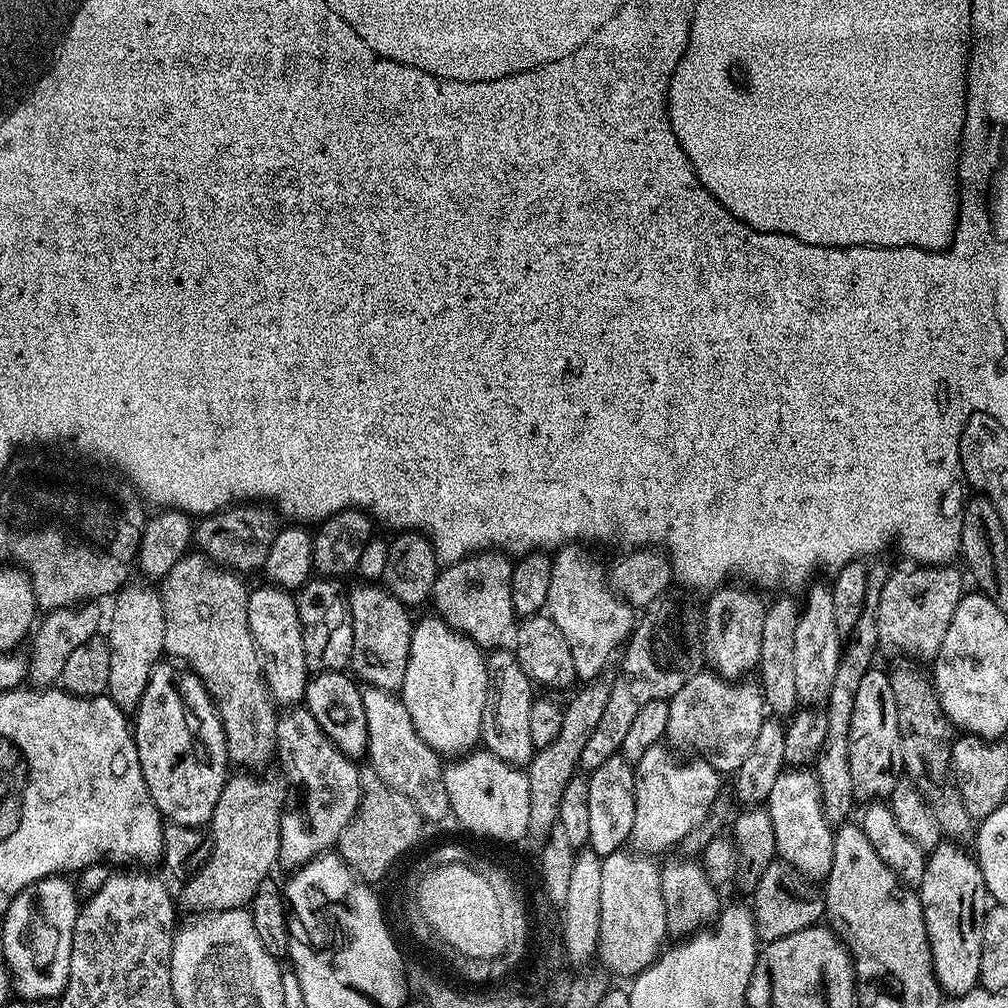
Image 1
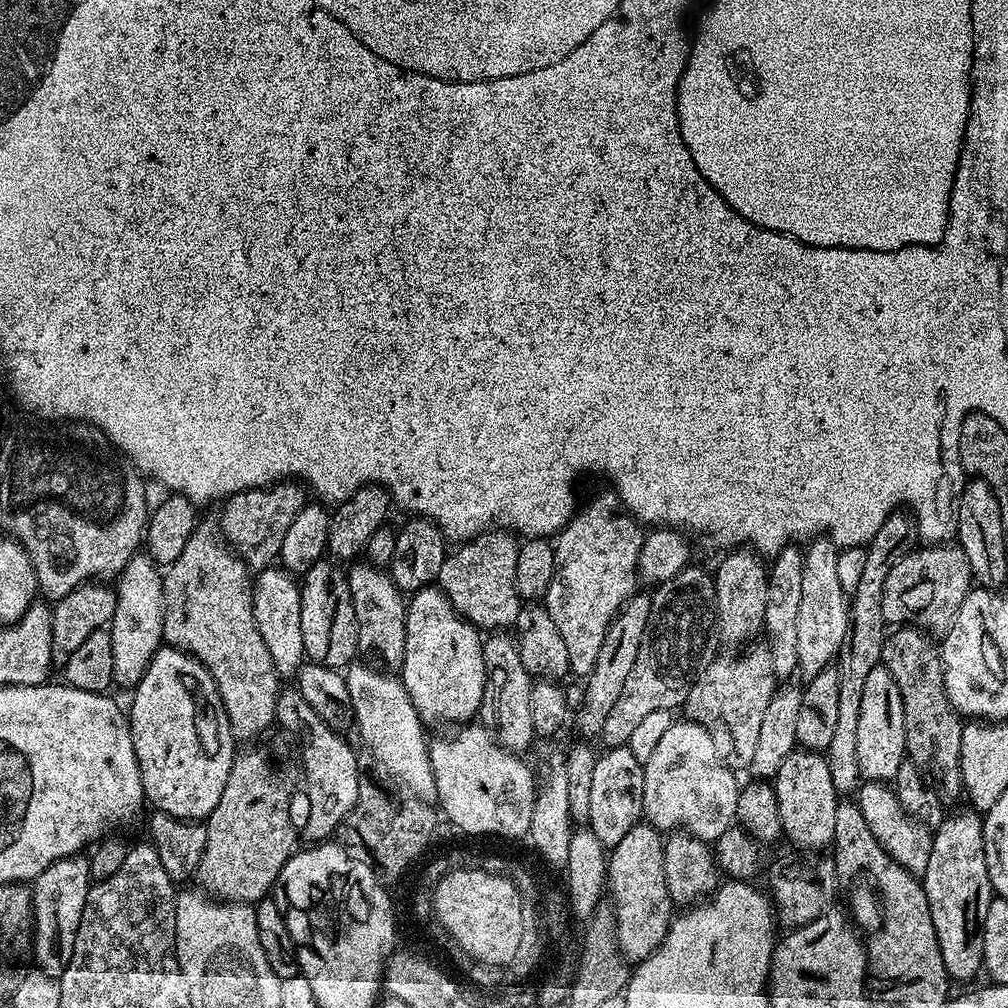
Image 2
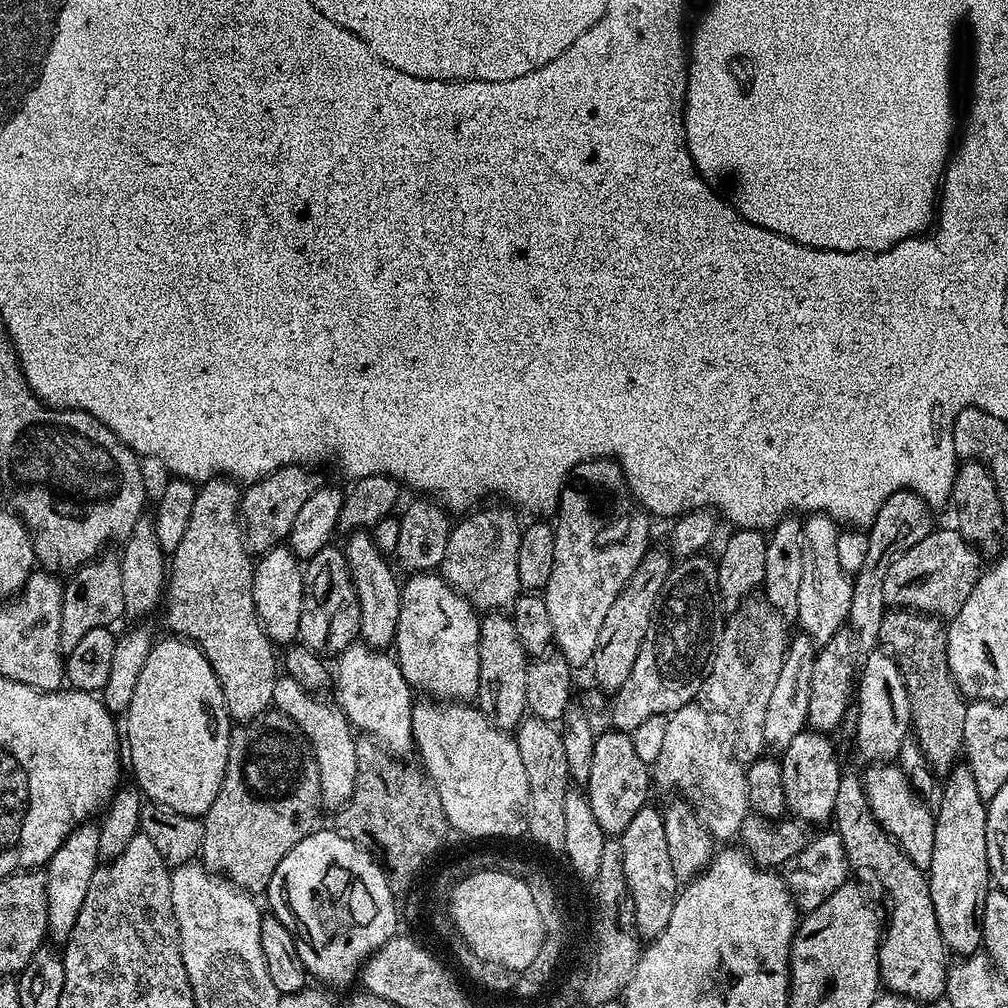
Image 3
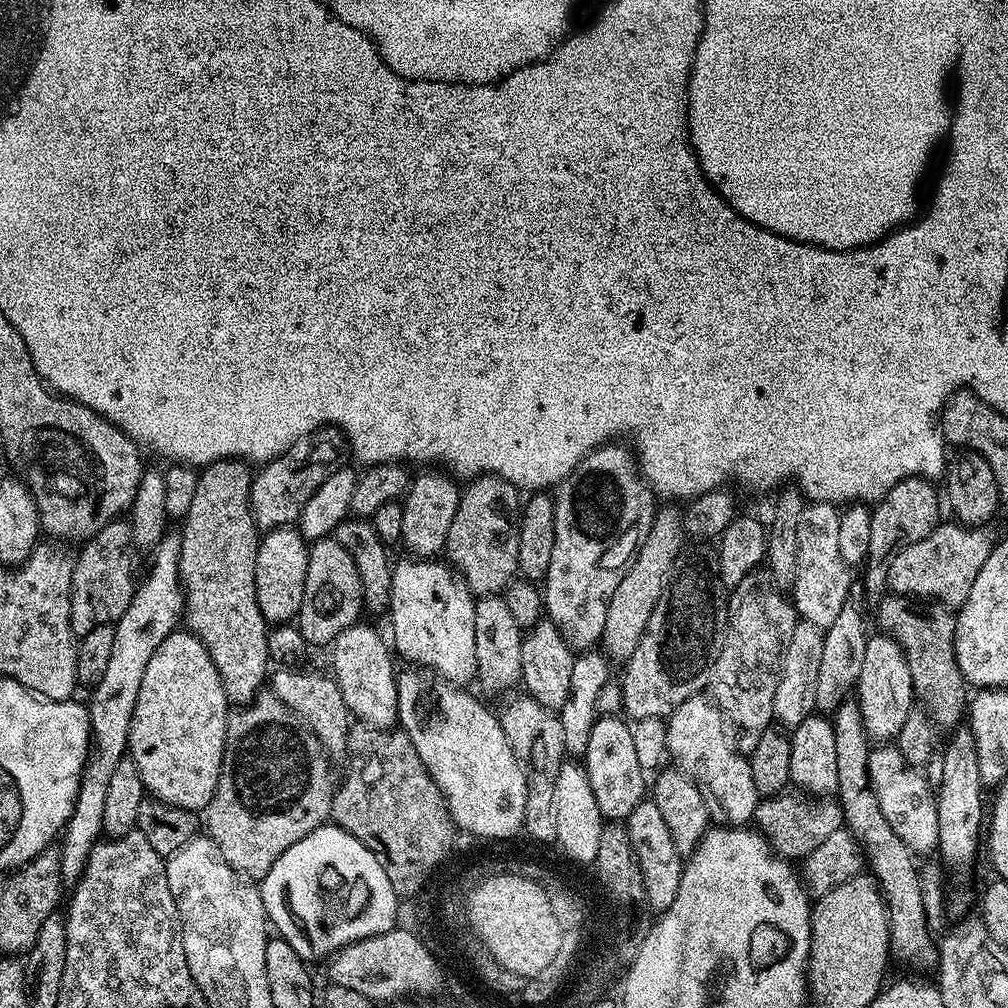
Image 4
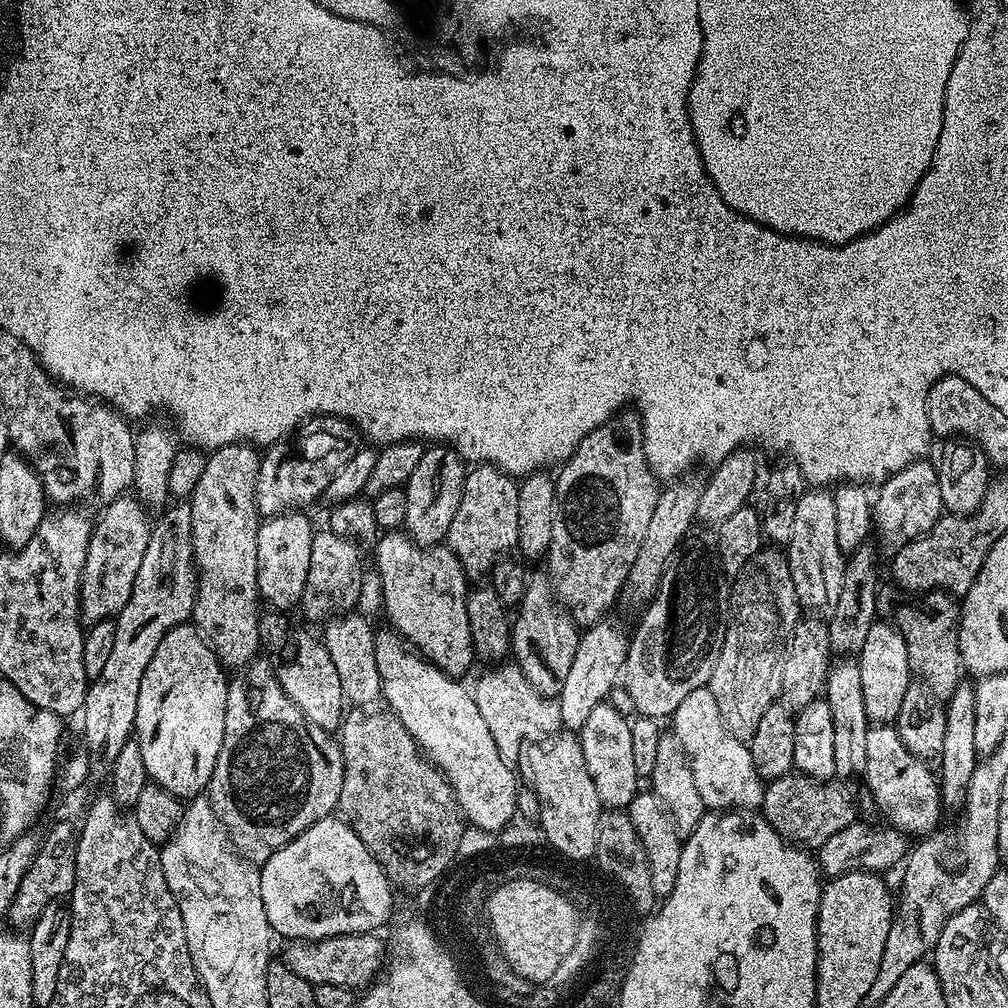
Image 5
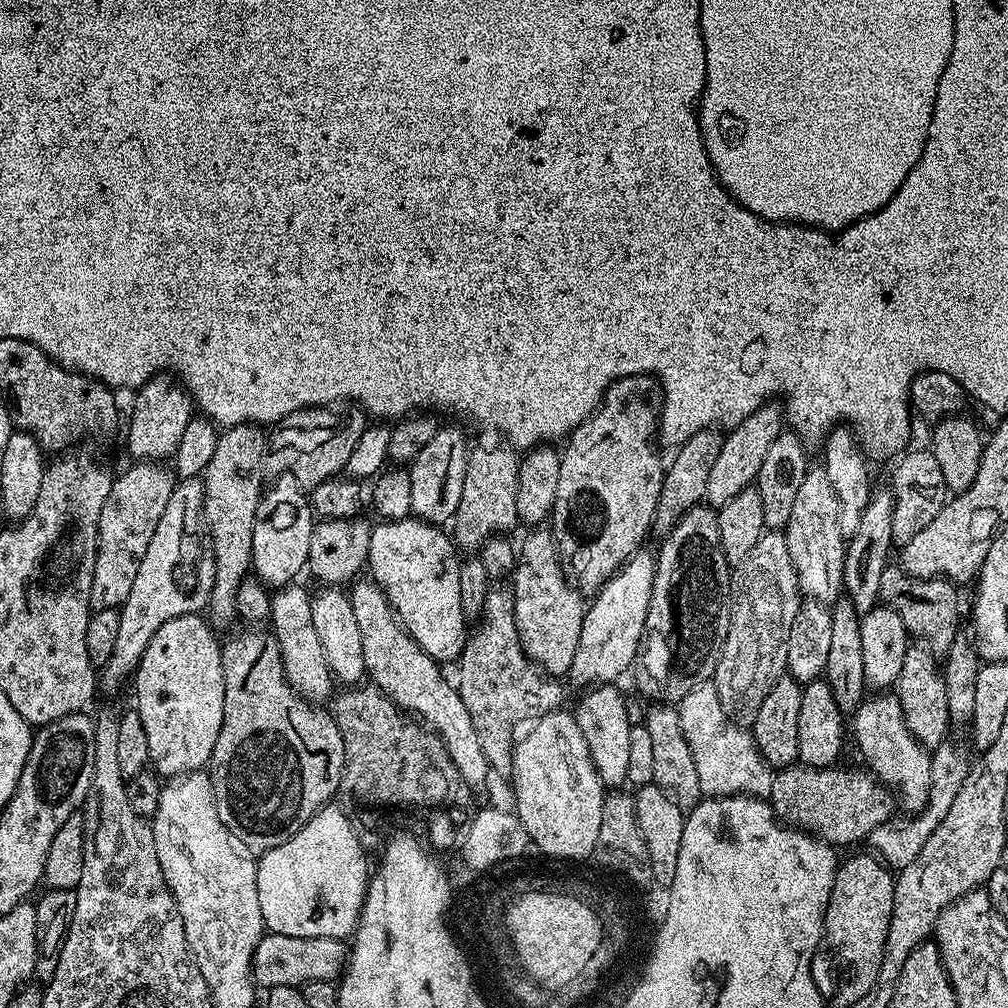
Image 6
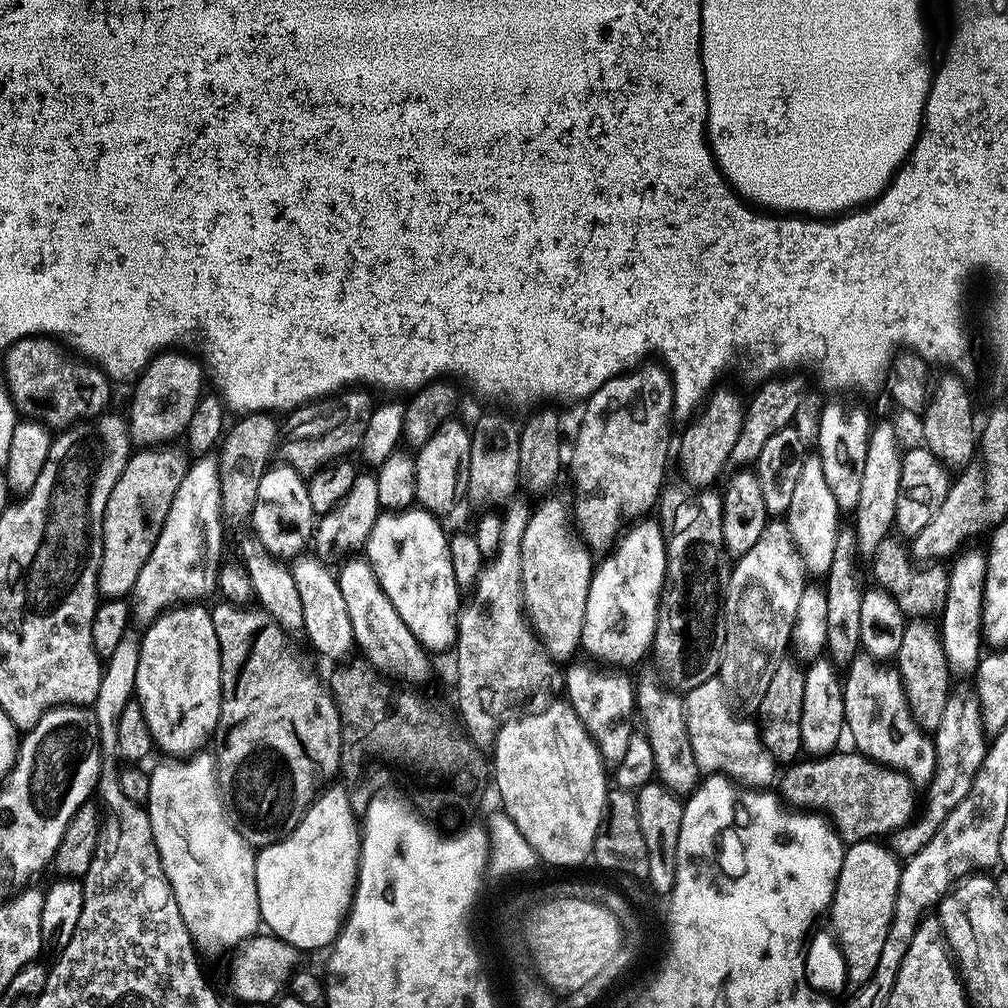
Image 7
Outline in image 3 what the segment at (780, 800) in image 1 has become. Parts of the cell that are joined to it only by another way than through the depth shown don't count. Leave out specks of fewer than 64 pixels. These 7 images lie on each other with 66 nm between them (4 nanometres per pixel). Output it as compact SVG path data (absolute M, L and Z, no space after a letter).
M805 730L786 746L779 757L782 766L782 786L785 790L787 811L805 825L827 825L834 810L834 794L838 794L838 782L842 775L836 748L823 732Z

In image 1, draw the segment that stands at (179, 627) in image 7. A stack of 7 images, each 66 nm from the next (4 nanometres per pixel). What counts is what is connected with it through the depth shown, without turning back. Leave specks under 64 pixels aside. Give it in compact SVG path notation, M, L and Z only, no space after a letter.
M176 662L164 663L157 663L152 669L140 705L134 713L138 762L142 766L142 778L146 778L146 790L150 790L150 798L154 798L154 806L158 806L161 817L173 824L199 828L211 821L214 806L218 806L218 798L228 781L228 743L216 705L213 704L204 683L189 667Z

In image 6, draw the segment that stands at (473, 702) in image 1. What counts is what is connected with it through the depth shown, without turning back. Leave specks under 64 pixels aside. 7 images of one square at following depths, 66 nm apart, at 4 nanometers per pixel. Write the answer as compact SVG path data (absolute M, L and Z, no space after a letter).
M409 518L406 520L385 520L377 523L372 530L367 567L371 579L379 584L384 597L392 606L404 628L437 662L444 660L459 661L464 653L464 642L468 639L469 629L464 629L466 617L462 606L462 582L460 581L461 557L456 557L458 548L450 539L447 531L435 524L426 524L422 520Z

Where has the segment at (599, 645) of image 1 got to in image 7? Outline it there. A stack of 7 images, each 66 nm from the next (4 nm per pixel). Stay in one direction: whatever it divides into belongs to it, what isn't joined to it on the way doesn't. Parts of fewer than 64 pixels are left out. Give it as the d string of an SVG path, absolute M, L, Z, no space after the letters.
M645 362L621 376L610 377L583 405L584 417L576 432L576 445L572 448L570 516L579 539L593 554L607 553L629 522L647 517L664 484L664 471L668 468L668 439L672 436L672 428L668 425L668 420L673 419L672 377L669 369L652 363L656 362Z

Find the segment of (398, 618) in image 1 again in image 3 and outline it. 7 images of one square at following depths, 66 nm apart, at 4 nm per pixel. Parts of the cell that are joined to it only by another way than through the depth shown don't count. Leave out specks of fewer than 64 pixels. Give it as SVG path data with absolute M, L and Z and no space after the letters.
M349 531L344 538L342 551L352 575L360 607L359 639L369 648L391 649L398 630L398 610L400 609L400 589L402 587L401 581L399 579L396 581L397 569L391 563L388 565L384 561L387 560L385 553L380 552L378 546L374 546L371 531Z

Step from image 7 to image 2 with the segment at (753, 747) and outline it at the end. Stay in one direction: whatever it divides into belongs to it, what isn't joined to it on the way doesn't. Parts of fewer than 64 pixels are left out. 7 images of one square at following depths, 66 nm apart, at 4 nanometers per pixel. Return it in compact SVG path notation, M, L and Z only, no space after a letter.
M687 718L677 719L658 741L654 754L643 764L644 781L642 782L643 819L657 830L687 830L699 840L714 842L732 825L737 823L736 807L741 785L736 784L736 776L720 761L716 753L716 744L712 741L713 733L705 725L697 724Z

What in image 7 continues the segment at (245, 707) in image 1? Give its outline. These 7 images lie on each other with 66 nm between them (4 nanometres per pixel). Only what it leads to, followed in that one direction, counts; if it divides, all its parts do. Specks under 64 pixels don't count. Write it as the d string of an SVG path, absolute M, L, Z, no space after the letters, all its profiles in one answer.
M250 412L239 417L236 425L223 433L218 445L218 474L220 475L220 510L225 521L244 520L251 517L258 498L258 482L270 467L268 459L278 448L278 428L266 412Z

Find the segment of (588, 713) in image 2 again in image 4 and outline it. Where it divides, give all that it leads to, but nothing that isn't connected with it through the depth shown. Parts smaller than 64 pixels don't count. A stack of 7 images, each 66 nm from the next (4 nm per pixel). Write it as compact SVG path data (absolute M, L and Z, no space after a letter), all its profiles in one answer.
M676 506L661 507L652 519L652 528L640 543L636 557L624 572L622 582L618 582L614 598L610 598L610 606L606 610L606 626L600 635L602 651L609 661L626 662L634 654L634 650L638 650L638 642L642 642L650 614L654 614L654 606L658 606L666 578L685 547L684 542L686 544L681 509Z

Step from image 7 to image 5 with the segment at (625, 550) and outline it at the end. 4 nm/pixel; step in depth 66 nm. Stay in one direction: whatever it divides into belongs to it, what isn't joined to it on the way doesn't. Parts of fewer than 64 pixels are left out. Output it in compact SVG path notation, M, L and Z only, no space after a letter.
M612 618L599 620L590 628L583 629L578 650L574 654L574 663L566 677L566 683L558 697L560 702L560 723L569 733L579 733L582 722L586 722L590 710L594 706L605 703L612 692L612 687L617 687L621 679L624 663L628 657L628 642L630 636L623 632Z

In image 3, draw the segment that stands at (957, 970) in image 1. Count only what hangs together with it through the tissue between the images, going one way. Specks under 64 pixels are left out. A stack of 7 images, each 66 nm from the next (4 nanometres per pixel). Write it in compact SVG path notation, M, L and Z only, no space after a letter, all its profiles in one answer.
M964 762L957 763L947 773L940 798L940 809L937 807L934 812L934 858L930 861L926 875L930 898L934 902L934 914L938 918L938 930L942 930L944 944L949 953L963 958L979 953L984 939L982 918L986 894L990 890L986 858L988 805L982 794L978 794L974 774Z

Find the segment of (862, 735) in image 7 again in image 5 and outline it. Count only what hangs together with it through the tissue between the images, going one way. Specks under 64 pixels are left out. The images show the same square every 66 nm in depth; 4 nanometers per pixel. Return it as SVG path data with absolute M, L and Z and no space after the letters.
M884 722L869 727L866 734L866 770L862 780L868 783L867 795L875 802L879 815L884 815L891 827L912 838L923 838L941 827L942 801L937 773L902 746L902 738L898 738L895 727Z

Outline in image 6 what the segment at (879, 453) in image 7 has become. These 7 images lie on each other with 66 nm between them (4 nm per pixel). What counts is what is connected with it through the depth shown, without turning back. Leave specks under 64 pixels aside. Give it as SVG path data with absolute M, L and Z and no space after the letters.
M877 487L866 502L866 510L862 510L862 523L858 526L858 534L847 537L844 550L842 592L857 614L877 607L882 570L889 567L888 548L892 547L892 494L887 487Z

